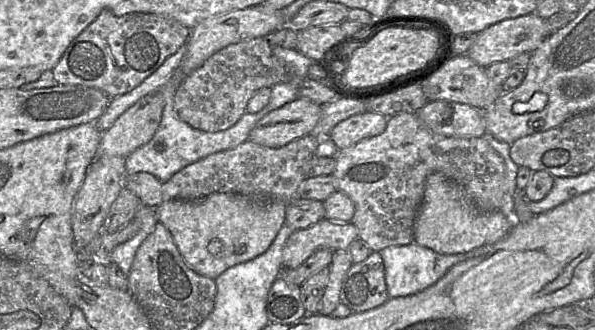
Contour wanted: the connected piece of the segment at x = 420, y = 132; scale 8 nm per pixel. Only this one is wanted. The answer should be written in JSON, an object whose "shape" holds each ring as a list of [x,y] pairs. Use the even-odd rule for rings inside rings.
{"shape":[[[401,112],[388,117],[387,126],[382,133],[339,150],[335,159],[333,175],[337,180],[337,191],[345,192],[352,199],[355,213],[350,222],[356,226],[358,238],[372,251],[414,242],[415,217],[423,199],[426,178],[433,172],[443,173],[463,185],[476,206],[482,210],[499,210],[503,202],[506,165],[503,157],[490,145],[488,135],[481,137],[440,135],[426,127],[415,112]]]}

